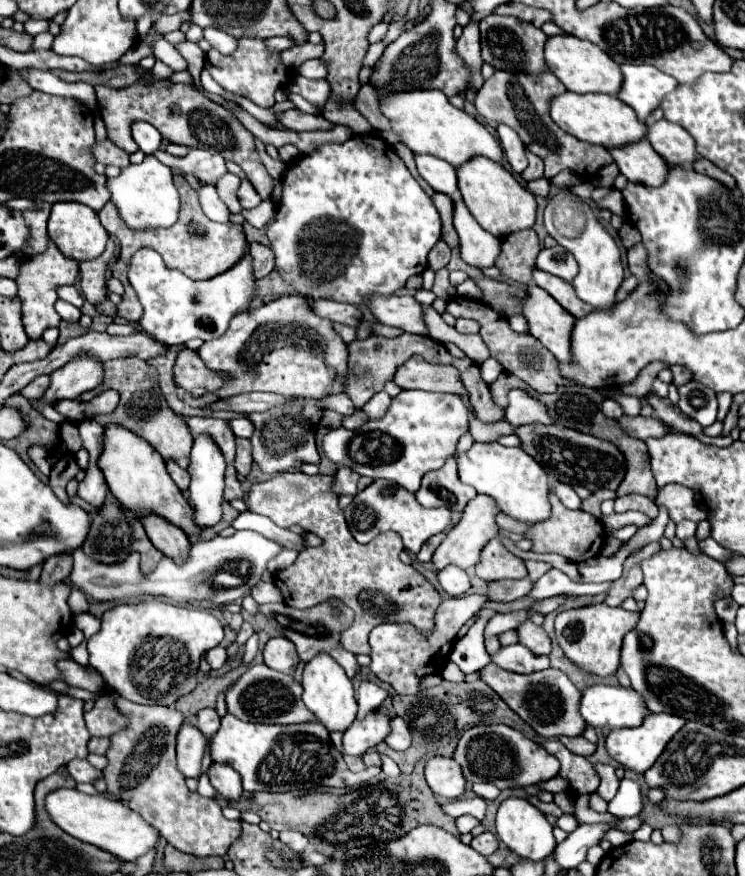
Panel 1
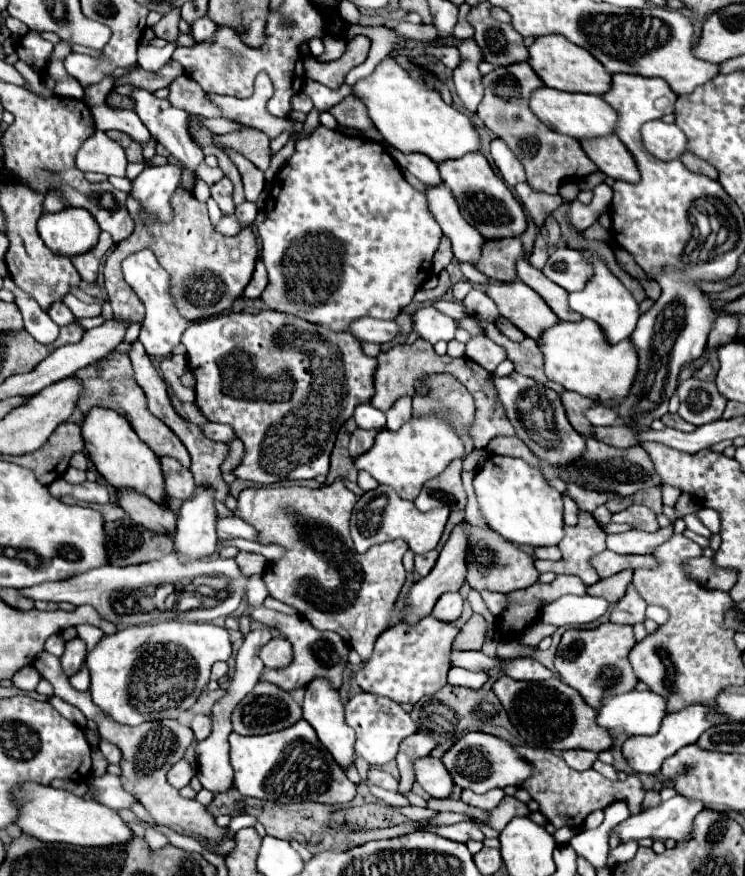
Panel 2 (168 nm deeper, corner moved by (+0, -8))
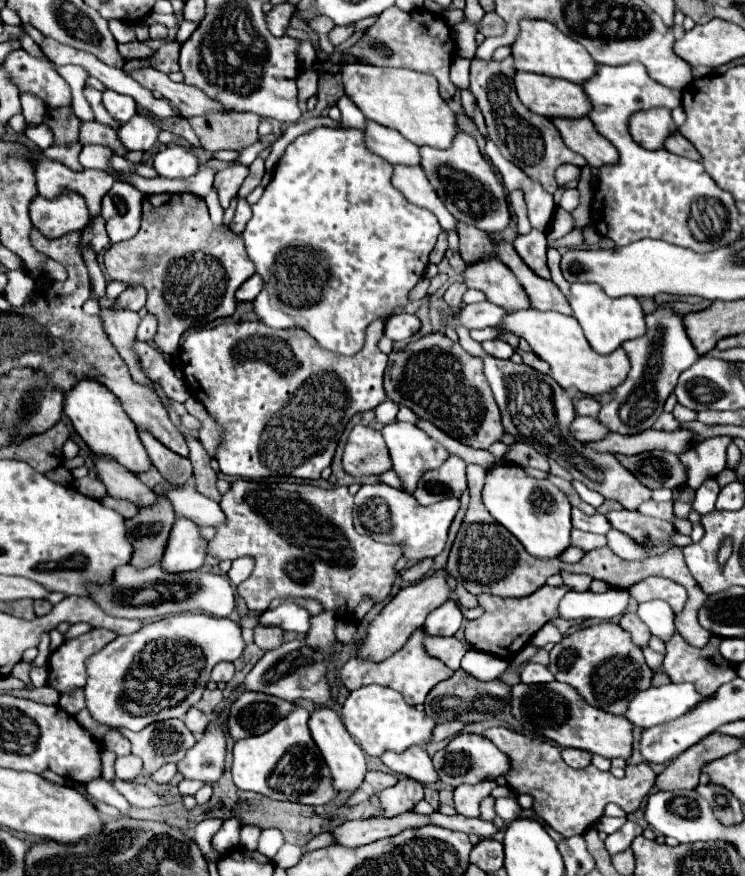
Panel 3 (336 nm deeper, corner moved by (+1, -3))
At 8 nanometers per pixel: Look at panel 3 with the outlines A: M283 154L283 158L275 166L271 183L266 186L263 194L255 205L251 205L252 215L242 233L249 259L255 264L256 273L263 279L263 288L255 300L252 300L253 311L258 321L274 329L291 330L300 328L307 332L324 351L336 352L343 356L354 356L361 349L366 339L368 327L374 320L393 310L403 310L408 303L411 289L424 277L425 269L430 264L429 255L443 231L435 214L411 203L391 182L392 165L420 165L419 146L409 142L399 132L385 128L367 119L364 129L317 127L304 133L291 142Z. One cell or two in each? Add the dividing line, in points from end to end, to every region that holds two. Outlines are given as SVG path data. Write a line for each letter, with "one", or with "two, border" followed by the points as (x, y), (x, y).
A: two, border (362, 129), (363, 145), (392, 164)

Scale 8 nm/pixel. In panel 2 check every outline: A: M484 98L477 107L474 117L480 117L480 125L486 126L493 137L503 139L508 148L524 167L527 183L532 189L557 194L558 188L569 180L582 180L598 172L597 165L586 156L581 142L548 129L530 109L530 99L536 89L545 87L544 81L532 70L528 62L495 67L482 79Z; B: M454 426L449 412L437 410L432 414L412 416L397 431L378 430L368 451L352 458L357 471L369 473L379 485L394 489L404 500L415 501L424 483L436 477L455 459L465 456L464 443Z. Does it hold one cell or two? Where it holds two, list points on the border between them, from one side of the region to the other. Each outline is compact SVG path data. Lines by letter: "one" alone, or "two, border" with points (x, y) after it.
A: one
B: one

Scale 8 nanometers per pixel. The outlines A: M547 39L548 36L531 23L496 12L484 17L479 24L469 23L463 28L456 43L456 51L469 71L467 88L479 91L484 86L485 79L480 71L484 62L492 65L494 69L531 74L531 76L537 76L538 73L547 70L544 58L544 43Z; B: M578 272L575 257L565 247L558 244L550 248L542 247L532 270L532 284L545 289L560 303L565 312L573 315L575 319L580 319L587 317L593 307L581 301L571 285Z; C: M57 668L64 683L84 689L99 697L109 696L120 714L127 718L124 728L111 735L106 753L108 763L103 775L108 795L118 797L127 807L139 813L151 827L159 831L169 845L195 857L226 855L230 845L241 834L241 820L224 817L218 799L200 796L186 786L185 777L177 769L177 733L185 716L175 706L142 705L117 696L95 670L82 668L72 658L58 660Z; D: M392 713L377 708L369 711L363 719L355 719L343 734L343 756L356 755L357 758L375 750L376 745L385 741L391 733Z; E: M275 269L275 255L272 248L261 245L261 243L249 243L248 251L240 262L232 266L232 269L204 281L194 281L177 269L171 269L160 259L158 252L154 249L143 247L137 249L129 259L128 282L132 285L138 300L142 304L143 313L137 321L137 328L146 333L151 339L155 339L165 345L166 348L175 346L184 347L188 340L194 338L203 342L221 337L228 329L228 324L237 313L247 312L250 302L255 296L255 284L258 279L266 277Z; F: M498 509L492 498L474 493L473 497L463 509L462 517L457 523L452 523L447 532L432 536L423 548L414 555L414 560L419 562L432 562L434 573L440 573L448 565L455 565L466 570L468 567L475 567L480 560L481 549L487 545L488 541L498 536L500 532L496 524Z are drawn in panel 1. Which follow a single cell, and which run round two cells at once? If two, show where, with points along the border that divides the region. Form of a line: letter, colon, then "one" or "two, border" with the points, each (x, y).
A: two, border (478, 24), (480, 55), (485, 61)
B: two, border (535, 268), (551, 272), (570, 282)
C: one
D: one
E: two, border (248, 250), (251, 257), (252, 274), (256, 280)
F: two, border (445, 532), (445, 537), (435, 548), (431, 560)

